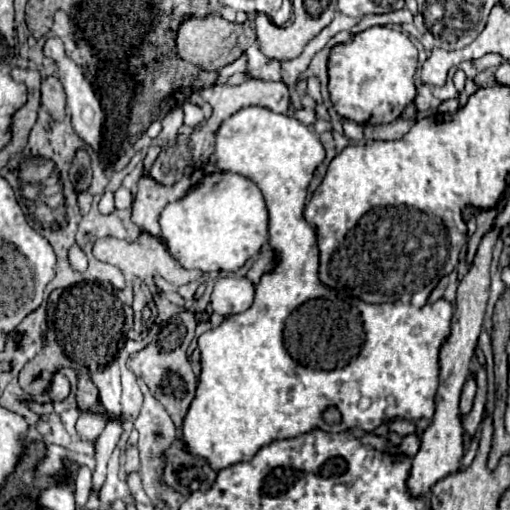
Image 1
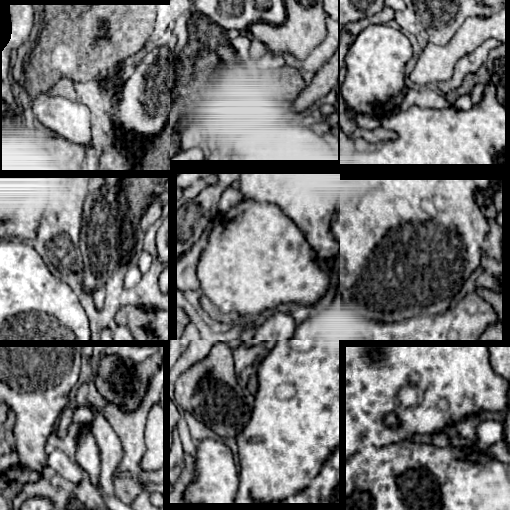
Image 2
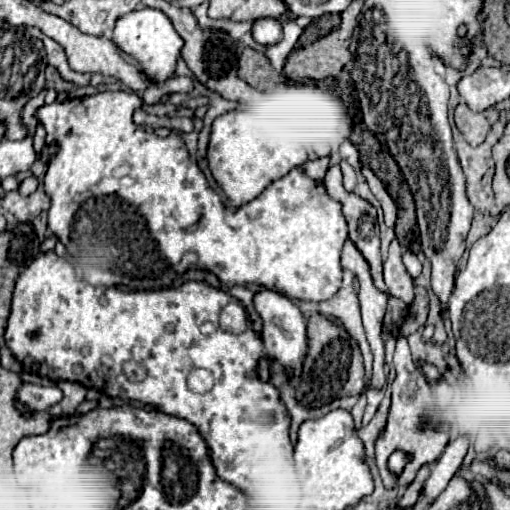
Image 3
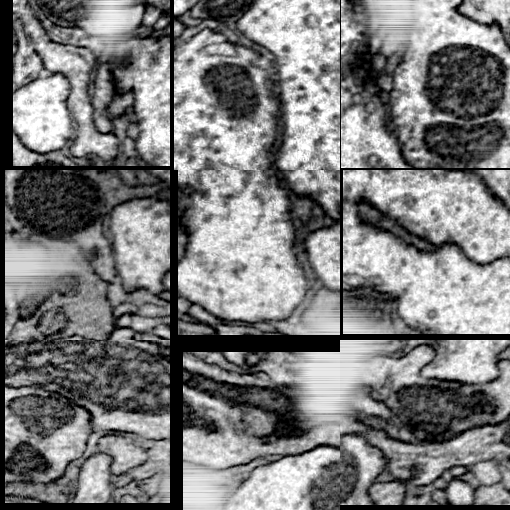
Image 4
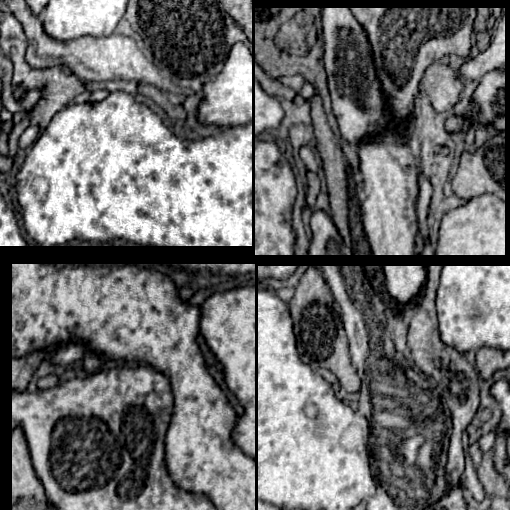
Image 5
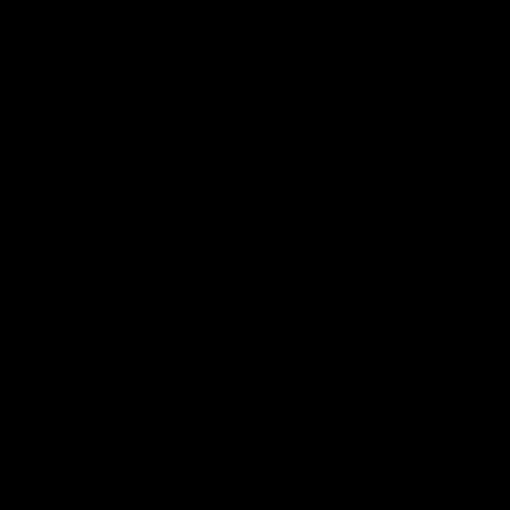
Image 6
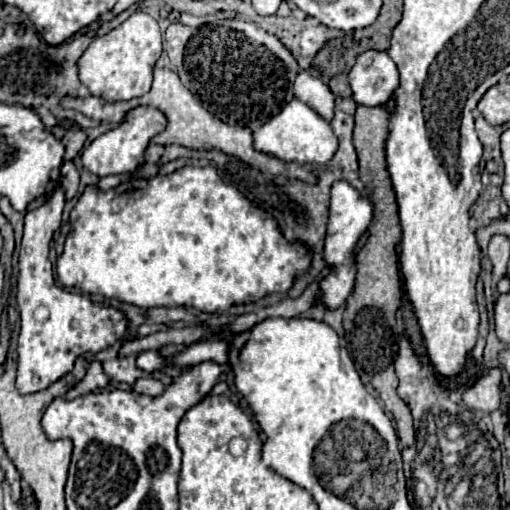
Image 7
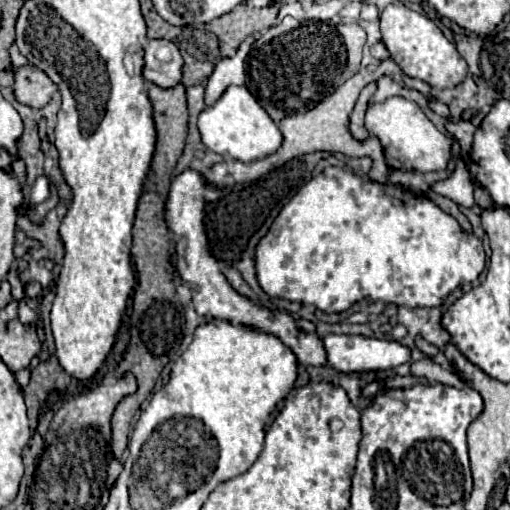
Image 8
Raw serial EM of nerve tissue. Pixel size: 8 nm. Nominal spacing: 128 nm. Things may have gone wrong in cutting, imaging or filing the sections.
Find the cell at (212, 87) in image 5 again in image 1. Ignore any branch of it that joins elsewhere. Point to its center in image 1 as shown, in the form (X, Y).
(250, 392)

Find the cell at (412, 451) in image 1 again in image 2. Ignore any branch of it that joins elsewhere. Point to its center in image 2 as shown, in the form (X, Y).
(488, 433)

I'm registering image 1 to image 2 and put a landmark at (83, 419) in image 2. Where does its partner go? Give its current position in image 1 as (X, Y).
(40, 356)

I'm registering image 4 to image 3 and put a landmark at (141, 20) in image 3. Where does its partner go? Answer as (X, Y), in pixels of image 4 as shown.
(24, 128)

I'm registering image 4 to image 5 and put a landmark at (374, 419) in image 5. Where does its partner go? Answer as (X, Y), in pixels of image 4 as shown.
(433, 372)

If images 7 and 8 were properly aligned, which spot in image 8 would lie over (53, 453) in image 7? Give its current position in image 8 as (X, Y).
(476, 446)

